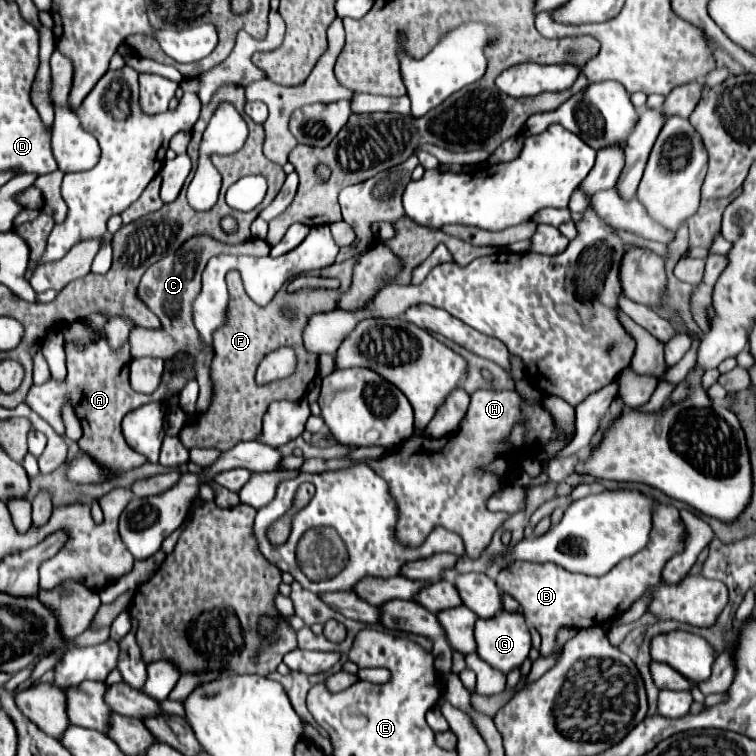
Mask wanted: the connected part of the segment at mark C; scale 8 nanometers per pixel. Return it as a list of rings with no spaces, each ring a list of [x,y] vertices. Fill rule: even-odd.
[[[192,237],[176,253],[166,255],[156,265],[152,265],[144,273],[144,277],[138,285],[140,301],[162,321],[162,327],[164,327],[162,331],[154,331],[152,357],[168,359],[170,355],[174,355],[178,351],[186,351],[194,357],[194,371],[196,371],[196,379],[198,379],[198,385],[200,385],[198,401],[196,401],[196,413],[206,413],[210,403],[212,403],[210,363],[212,363],[212,357],[214,357],[214,349],[212,349],[212,345],[200,343],[200,335],[196,331],[194,319],[192,319],[192,303],[200,293],[200,275],[202,275],[206,263],[208,263],[208,259],[212,259],[214,255],[220,255],[220,253],[262,257],[262,255],[270,253],[270,245],[262,239],[250,239],[242,245],[222,245],[220,241],[212,241],[212,237]]]

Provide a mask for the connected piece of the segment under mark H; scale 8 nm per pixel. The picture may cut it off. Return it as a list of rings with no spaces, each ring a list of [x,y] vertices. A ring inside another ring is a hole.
[[[478,389],[472,393],[468,413],[456,433],[440,439],[410,437],[396,451],[380,459],[366,459],[366,465],[388,483],[398,509],[396,539],[402,545],[422,545],[434,527],[444,527],[462,537],[470,559],[478,559],[490,545],[494,531],[510,517],[508,513],[490,513],[486,509],[488,499],[510,483],[510,475],[498,475],[488,465],[498,457],[510,457],[516,469],[520,469],[526,453],[534,451],[540,443],[560,437],[564,437],[564,431],[542,403],[528,403],[518,391]],[[518,423],[524,425],[526,441],[520,449],[514,449],[508,439]]]

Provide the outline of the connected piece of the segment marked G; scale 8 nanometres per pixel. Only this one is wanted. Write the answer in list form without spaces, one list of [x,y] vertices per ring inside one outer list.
[[[500,609],[500,613],[496,613],[496,617],[492,619],[478,619],[474,627],[474,639],[478,655],[494,669],[504,673],[510,673],[514,667],[520,667],[530,651],[530,631],[520,611],[510,613],[506,609]]]

